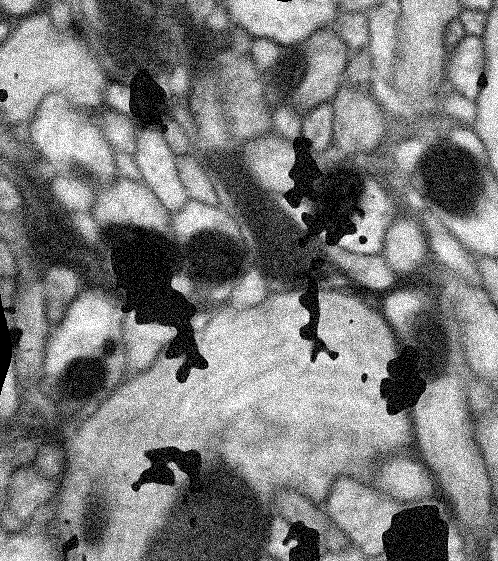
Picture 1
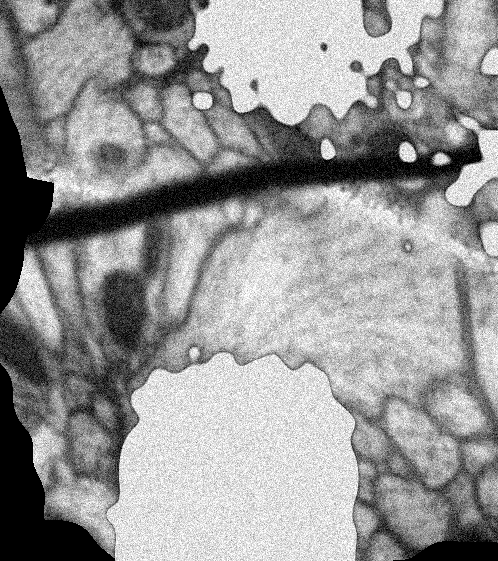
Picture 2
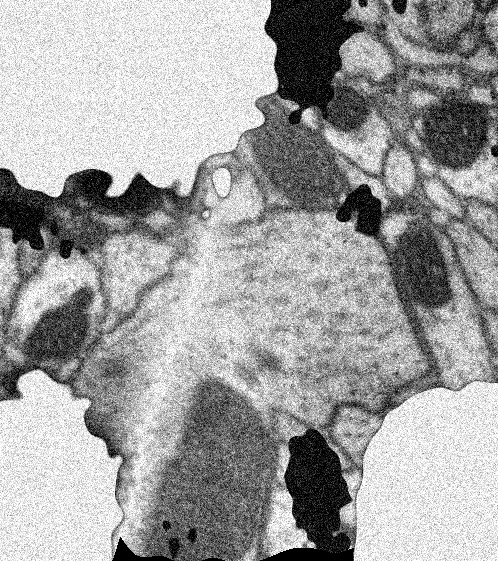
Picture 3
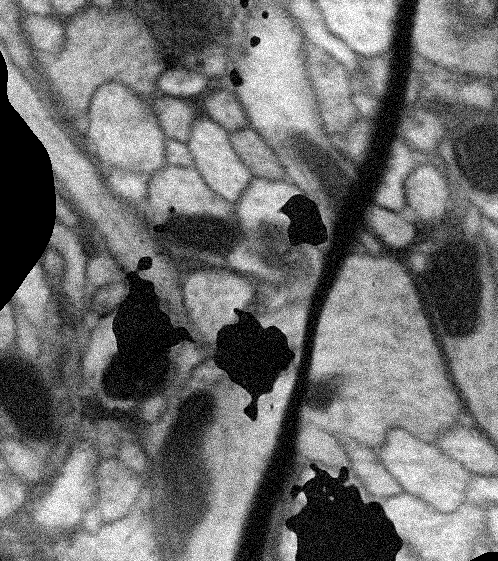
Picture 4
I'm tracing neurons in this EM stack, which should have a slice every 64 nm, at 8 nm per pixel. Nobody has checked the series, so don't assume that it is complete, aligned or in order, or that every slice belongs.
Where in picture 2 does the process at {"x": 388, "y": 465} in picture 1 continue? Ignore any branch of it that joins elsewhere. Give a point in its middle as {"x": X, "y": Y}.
{"x": 461, "y": 414}

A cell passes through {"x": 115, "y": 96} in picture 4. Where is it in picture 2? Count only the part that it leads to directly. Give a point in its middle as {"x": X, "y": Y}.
{"x": 110, "y": 137}

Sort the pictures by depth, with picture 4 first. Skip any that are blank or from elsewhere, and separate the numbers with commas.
4, 3, 1, 2

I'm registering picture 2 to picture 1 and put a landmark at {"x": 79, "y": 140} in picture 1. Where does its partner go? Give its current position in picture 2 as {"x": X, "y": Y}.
{"x": 112, "y": 122}

